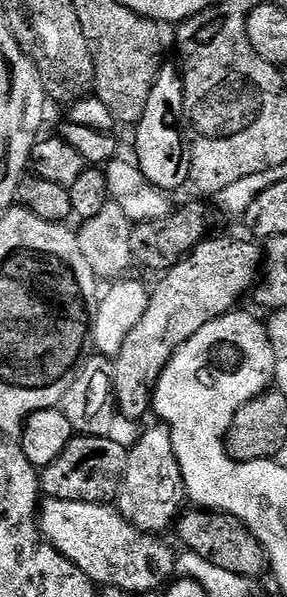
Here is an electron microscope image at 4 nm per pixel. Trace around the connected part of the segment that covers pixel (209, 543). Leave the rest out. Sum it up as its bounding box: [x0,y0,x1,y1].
[175,509,267,577]

